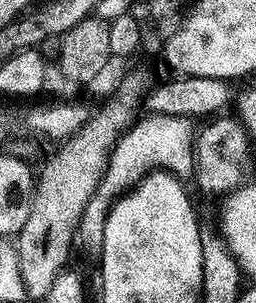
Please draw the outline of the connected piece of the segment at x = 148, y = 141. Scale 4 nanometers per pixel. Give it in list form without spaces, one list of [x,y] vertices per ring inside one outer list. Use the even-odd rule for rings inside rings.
[[[148,114],[136,120],[134,127],[119,139],[111,155],[108,172],[115,175],[115,183],[125,191],[138,186],[154,171],[168,171],[179,179],[190,178],[195,172],[195,140],[197,127],[194,120],[173,117],[171,114]]]

